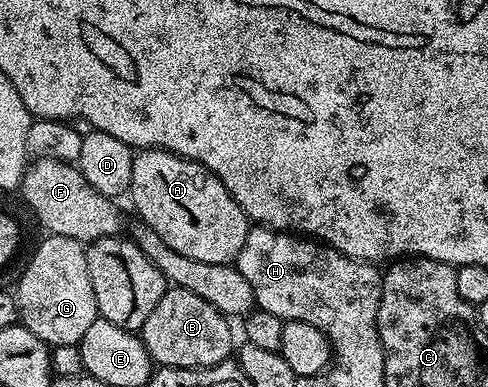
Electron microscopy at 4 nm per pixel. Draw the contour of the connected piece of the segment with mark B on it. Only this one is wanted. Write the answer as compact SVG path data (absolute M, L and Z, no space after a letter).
M169 287L166 288L163 299L159 299L155 311L147 315L147 323L143 323L139 336L147 347L149 358L153 360L154 366L202 369L230 360L235 344L233 345L233 329L229 323L231 323L230 318L217 310L207 299L200 298L191 290Z

